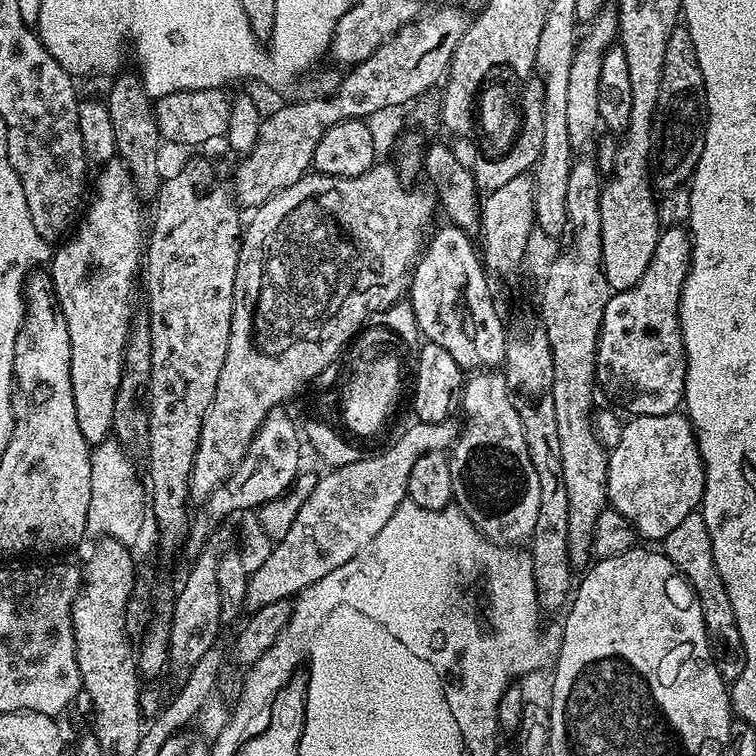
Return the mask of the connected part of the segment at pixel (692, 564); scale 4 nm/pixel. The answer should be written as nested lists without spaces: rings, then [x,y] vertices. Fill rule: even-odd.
[[[699,511],[690,513],[662,541],[662,551],[674,562],[674,566],[688,580],[688,585],[696,591],[698,602],[702,606],[704,625],[709,633],[720,640],[739,641],[740,631],[736,628],[734,606],[730,606],[730,594],[726,594],[726,586],[722,586],[722,578],[718,574],[718,566],[714,566],[714,554],[710,542],[710,530],[706,530],[706,522]]]

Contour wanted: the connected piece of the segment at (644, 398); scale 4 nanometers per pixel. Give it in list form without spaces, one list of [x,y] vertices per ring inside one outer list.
[[[665,227],[661,231],[658,246],[654,246],[654,258],[650,258],[646,274],[630,290],[613,292],[602,314],[596,351],[596,383],[599,391],[603,395],[605,392],[617,404],[617,409],[625,408],[628,411],[629,417],[670,414],[684,403],[688,359],[684,353],[684,339],[680,329],[680,295],[688,264],[692,261],[692,242],[689,233],[683,227],[680,228]]]

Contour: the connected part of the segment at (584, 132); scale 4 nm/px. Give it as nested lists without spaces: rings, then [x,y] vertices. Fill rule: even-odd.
[[[605,6],[589,25],[590,32],[586,33],[585,36],[583,33],[576,45],[574,62],[570,66],[566,124],[573,153],[578,156],[591,155],[595,149],[594,139],[597,137],[601,125],[598,110],[598,86],[602,78],[602,62],[604,61],[604,53],[617,43],[619,26],[620,17],[617,9],[612,6]]]

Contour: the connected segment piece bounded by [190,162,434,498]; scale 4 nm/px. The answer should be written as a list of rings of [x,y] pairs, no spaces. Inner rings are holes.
[[[377,162],[370,170],[360,176],[321,176],[309,174],[304,176],[294,186],[286,186],[278,194],[274,194],[267,202],[251,213],[252,221],[247,221],[246,231],[240,241],[238,266],[234,274],[234,294],[232,295],[232,321],[230,322],[230,342],[226,346],[226,362],[222,362],[222,374],[218,374],[218,386],[214,390],[214,398],[210,410],[204,419],[202,434],[198,438],[198,450],[194,458],[194,470],[190,478],[190,493],[207,497],[209,492],[227,484],[228,477],[240,465],[242,458],[248,452],[254,434],[262,426],[271,408],[287,405],[292,395],[302,393],[304,380],[314,375],[322,374],[328,361],[339,359],[340,353],[348,347],[349,341],[369,323],[368,319],[377,312],[383,314],[393,304],[405,299],[409,291],[409,281],[413,267],[422,252],[426,240],[424,227],[432,220],[434,212],[434,196],[431,191],[415,192],[401,179],[397,169],[390,163]]]

